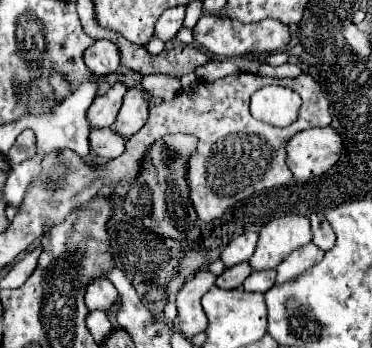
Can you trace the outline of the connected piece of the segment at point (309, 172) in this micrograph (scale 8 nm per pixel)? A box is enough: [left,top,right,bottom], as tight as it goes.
[287,126,341,182]

